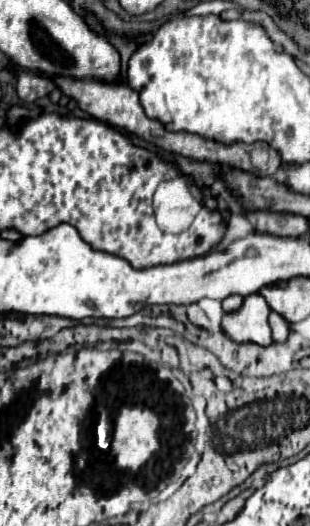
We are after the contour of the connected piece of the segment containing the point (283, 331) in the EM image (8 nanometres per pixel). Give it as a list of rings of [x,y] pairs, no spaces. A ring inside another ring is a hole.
[[[271,313],[269,317],[271,329],[273,329],[273,339],[279,341],[287,341],[289,333],[291,333],[291,325],[287,325],[287,321],[283,321],[283,317],[279,317],[279,313]]]

